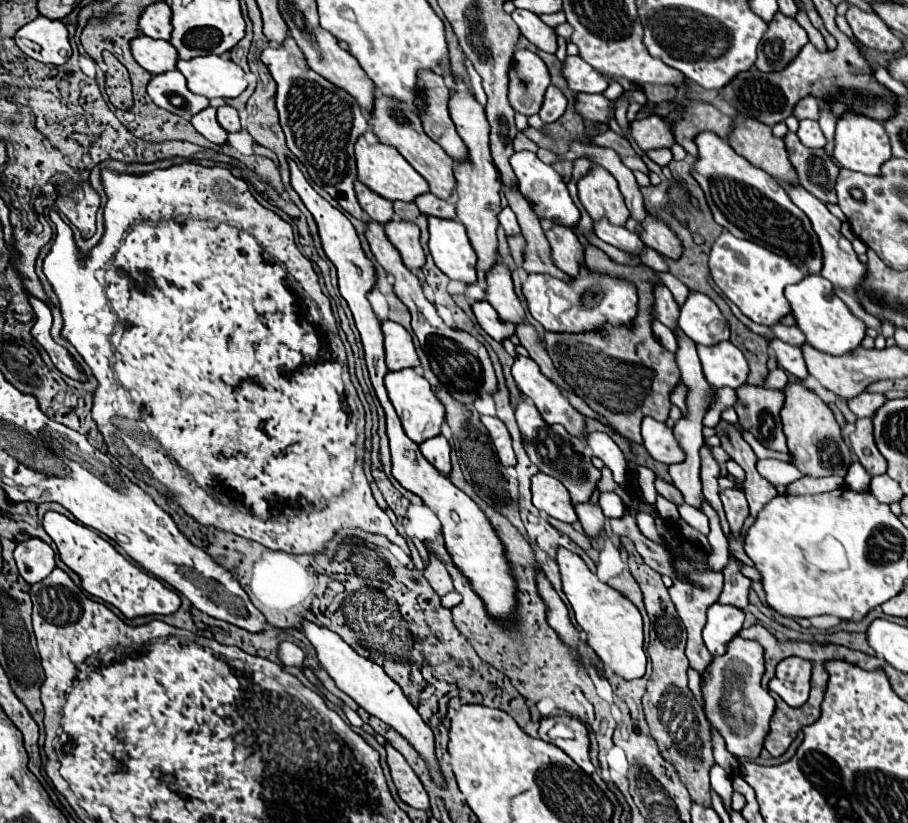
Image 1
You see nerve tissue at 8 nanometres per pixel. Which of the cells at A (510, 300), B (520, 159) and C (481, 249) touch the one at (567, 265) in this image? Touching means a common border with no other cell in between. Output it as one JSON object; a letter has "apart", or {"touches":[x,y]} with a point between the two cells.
{"A":"apart","B":{"touches":[563,226]},"C":"apart"}

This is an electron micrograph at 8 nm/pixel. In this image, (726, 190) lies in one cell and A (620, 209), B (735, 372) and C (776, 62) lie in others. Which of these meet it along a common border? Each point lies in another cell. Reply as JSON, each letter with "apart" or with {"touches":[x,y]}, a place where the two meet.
{"A":"apart","B":"apart","C":"apart"}

